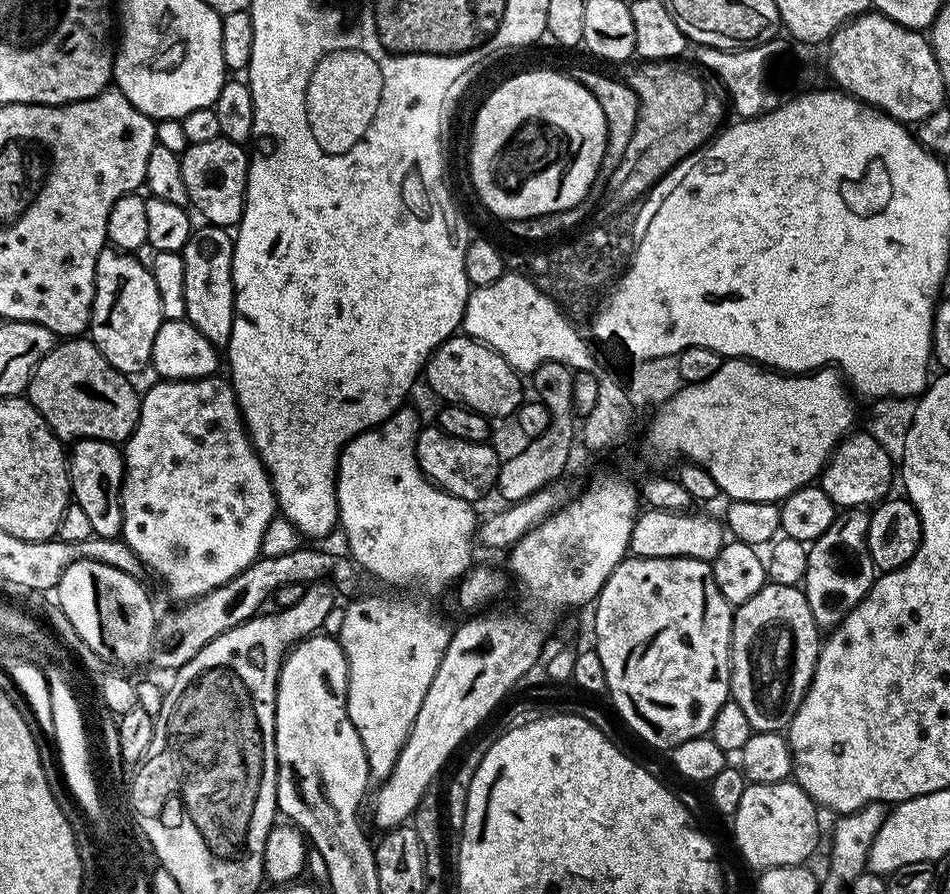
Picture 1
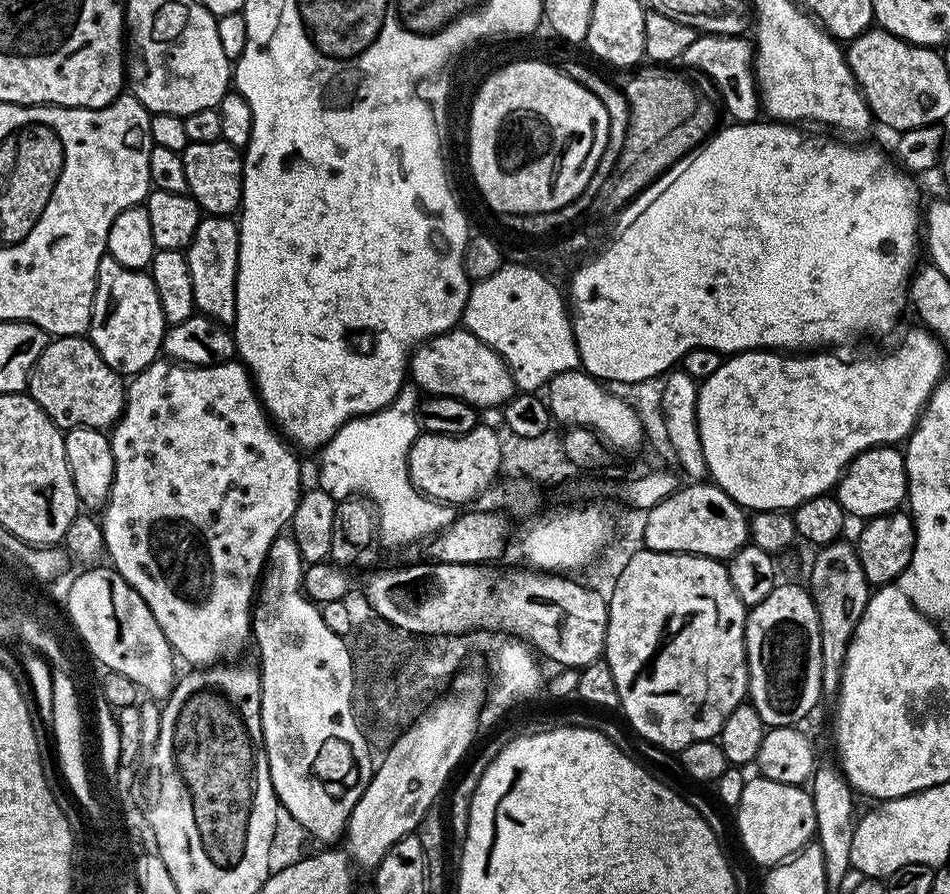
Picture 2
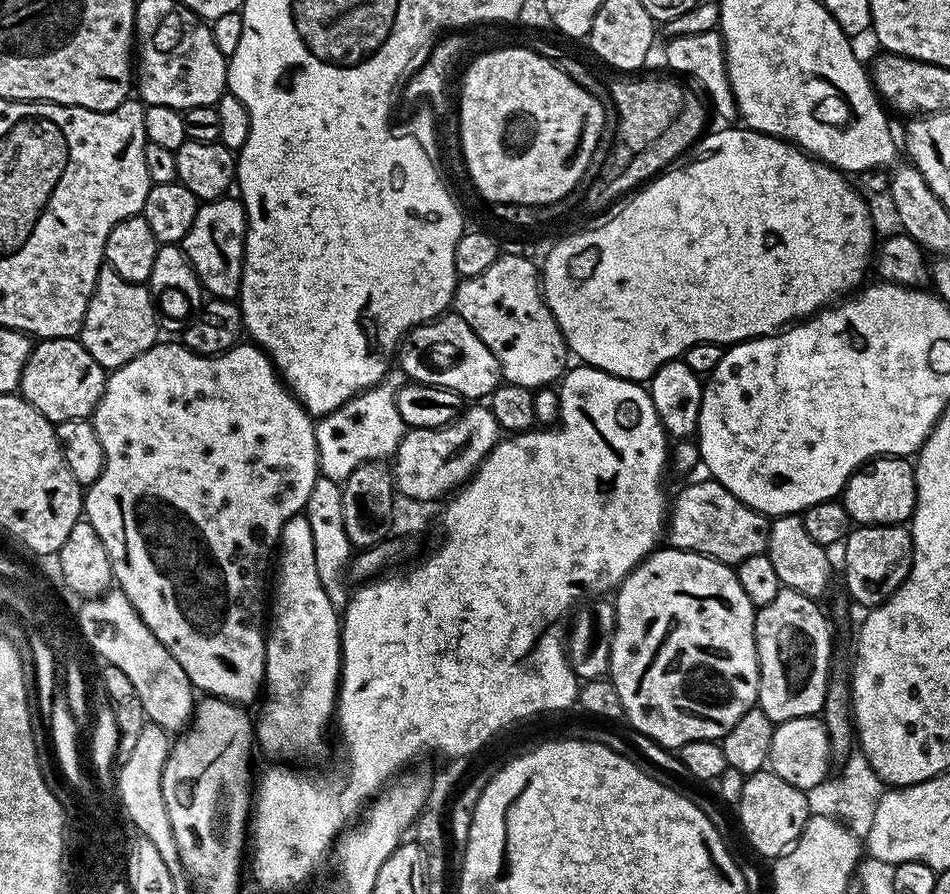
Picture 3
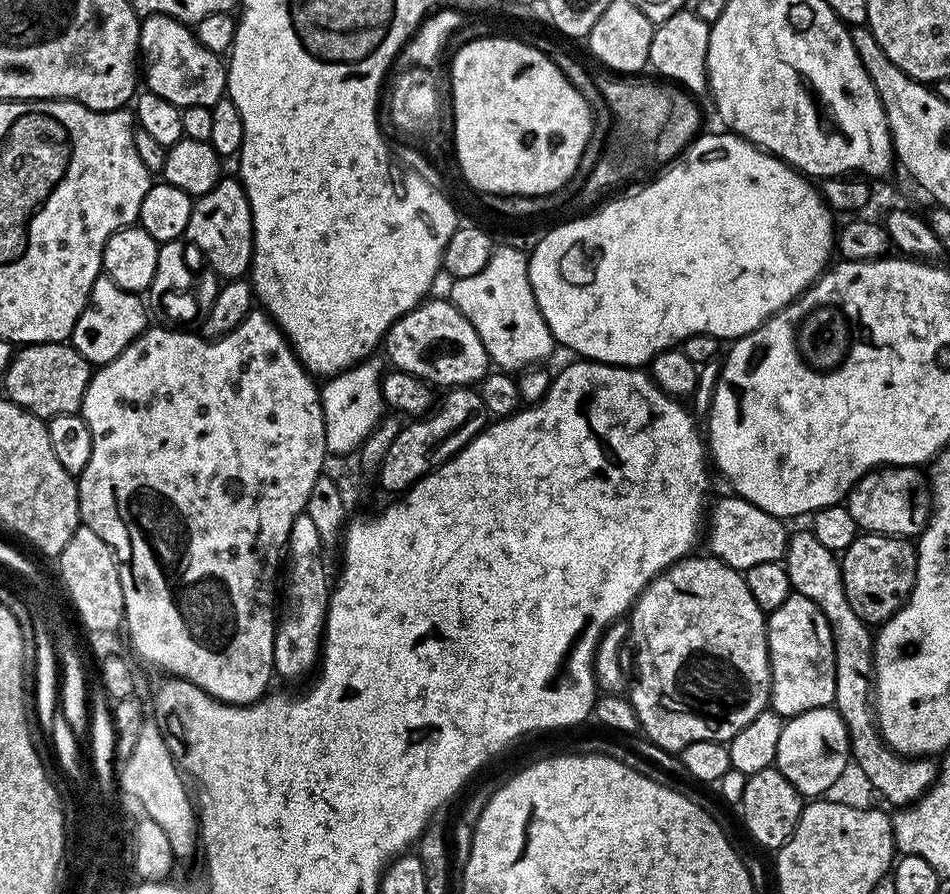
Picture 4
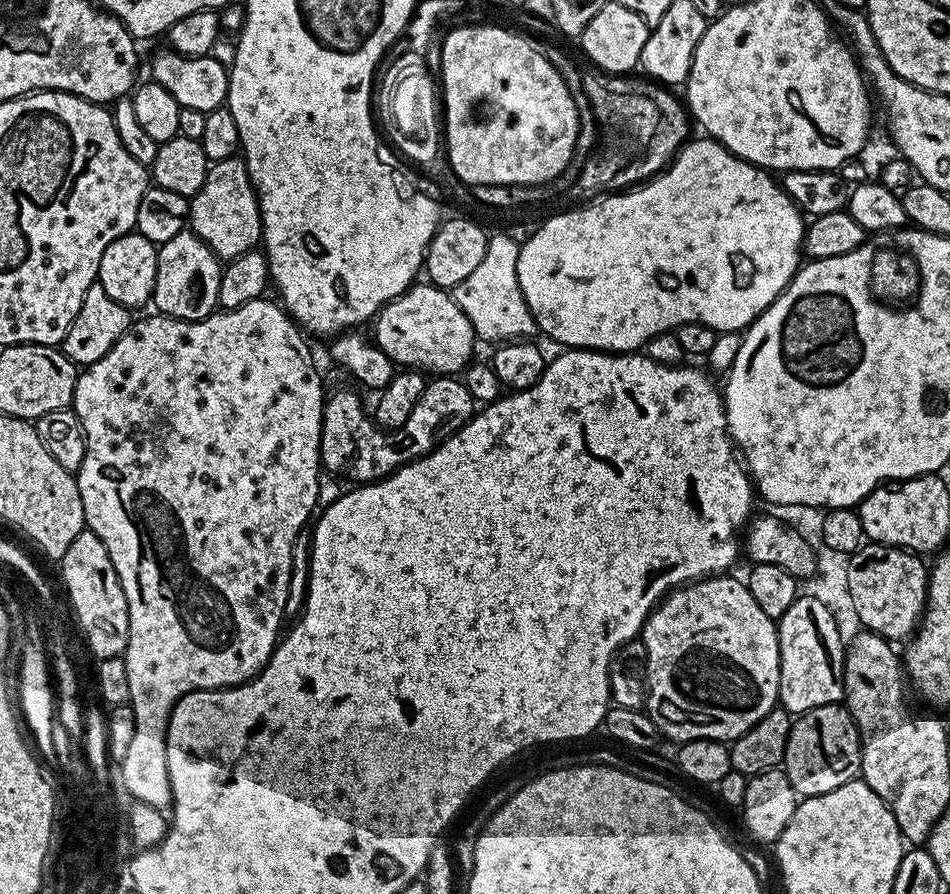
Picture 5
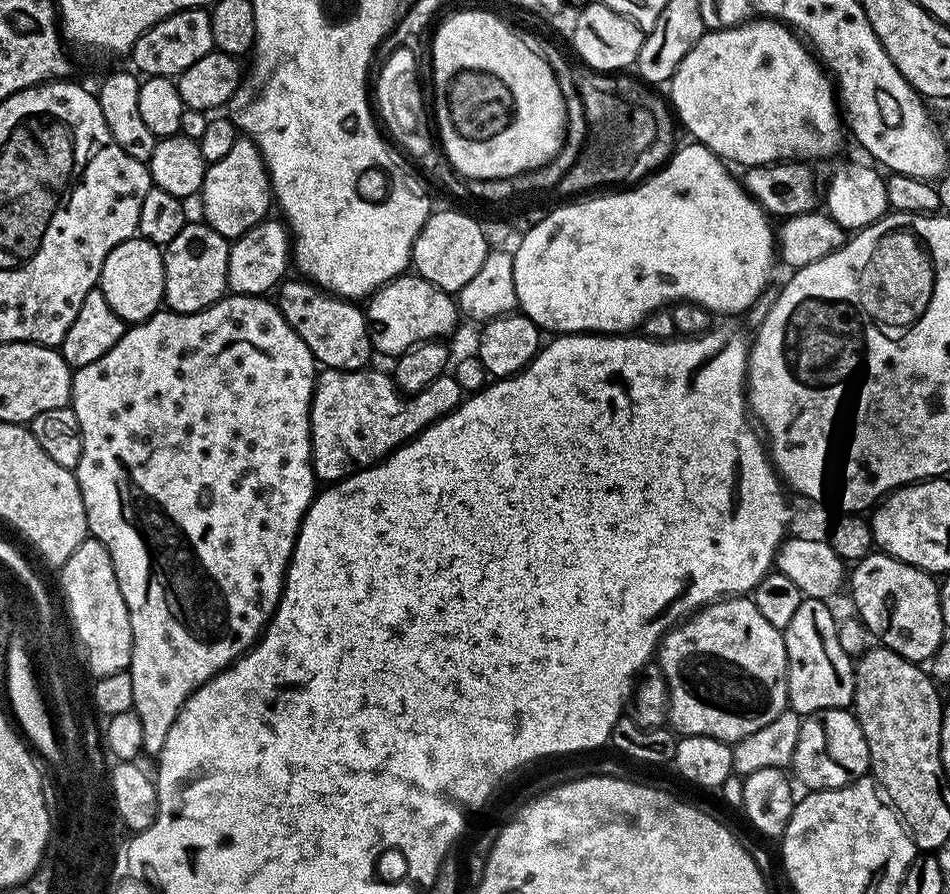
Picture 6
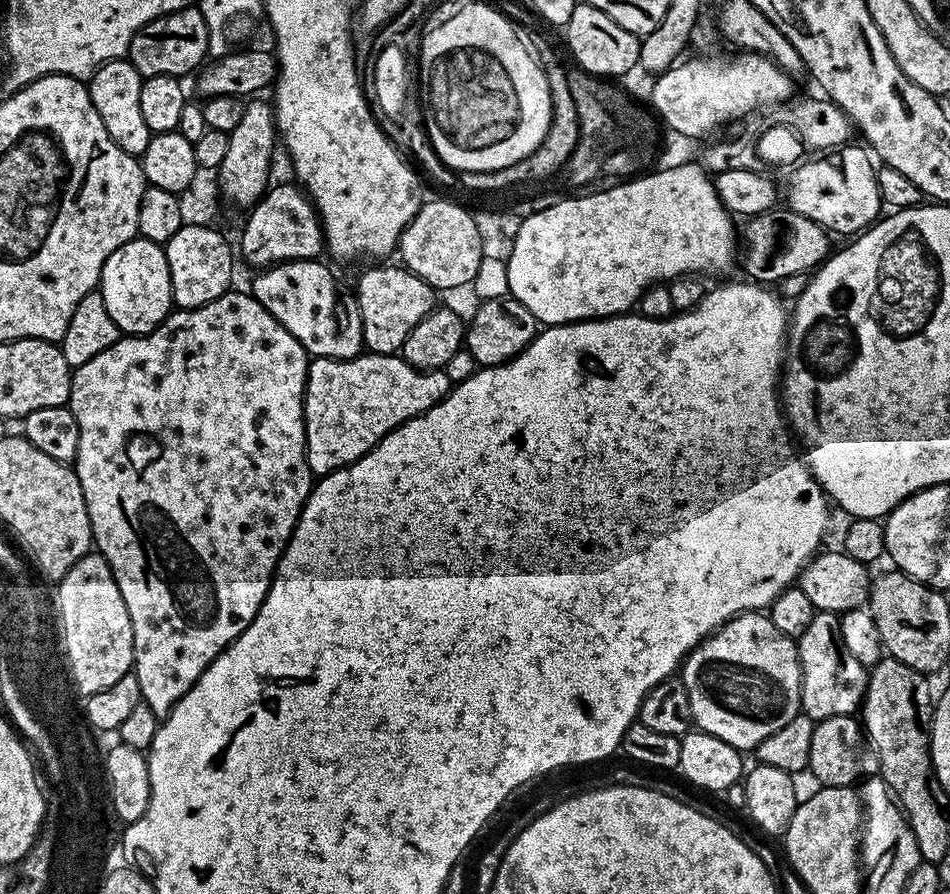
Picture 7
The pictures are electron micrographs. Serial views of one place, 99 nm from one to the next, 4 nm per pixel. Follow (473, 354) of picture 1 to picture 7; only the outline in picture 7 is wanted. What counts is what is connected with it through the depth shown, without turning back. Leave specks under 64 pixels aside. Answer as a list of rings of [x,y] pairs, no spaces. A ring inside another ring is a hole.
[[[403,266],[366,269],[354,287],[354,295],[360,307],[365,349],[385,354],[399,353],[402,342],[406,342],[406,334],[410,334],[437,303],[433,288]]]

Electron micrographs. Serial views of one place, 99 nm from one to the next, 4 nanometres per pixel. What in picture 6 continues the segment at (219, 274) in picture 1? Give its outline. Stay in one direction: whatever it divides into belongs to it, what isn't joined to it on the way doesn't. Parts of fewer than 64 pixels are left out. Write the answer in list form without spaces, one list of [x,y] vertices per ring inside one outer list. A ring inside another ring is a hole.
[[[238,138],[234,147],[218,162],[207,165],[204,181],[198,193],[200,208],[204,211],[203,223],[211,226],[228,241],[234,241],[255,224],[269,219],[274,208],[272,183],[268,177],[268,168],[264,165],[262,154],[253,140]]]

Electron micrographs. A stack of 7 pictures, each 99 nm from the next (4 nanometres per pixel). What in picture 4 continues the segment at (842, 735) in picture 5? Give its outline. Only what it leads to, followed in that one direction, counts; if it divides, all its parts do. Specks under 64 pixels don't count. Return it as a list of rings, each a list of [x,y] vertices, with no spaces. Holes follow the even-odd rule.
[[[829,706],[803,712],[785,723],[782,738],[778,738],[774,767],[800,791],[801,797],[820,798],[837,781],[849,761],[846,722],[842,722],[835,707]]]

